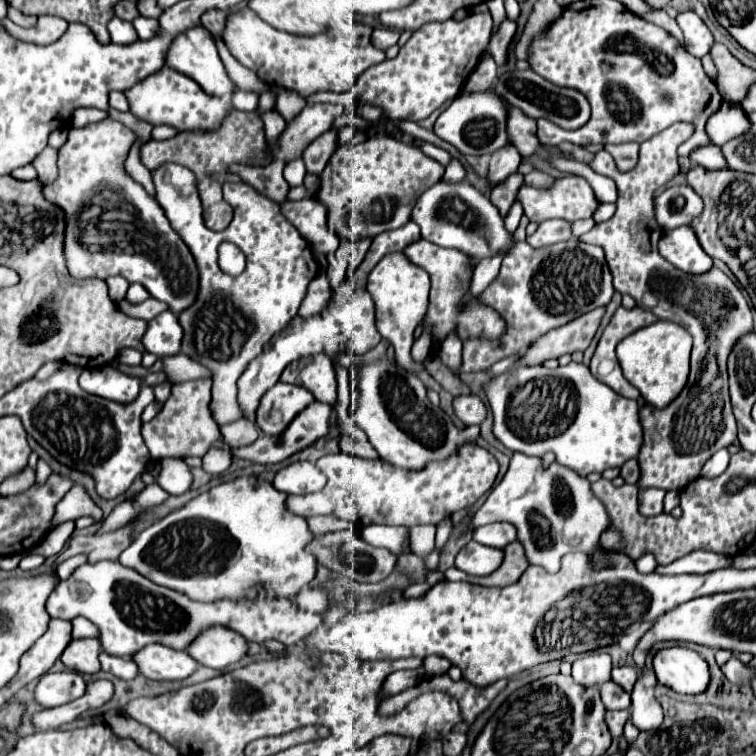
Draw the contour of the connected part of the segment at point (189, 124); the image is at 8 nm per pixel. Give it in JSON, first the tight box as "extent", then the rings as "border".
{"extent":[124,68,232,132],"border":[[[160,68],[158,72],[154,72],[152,76],[148,76],[146,80],[140,80],[138,84],[134,84],[130,90],[124,90],[128,102],[130,102],[130,112],[138,118],[144,120],[152,126],[172,126],[178,132],[184,130],[198,130],[198,132],[212,132],[220,128],[222,120],[228,116],[228,112],[232,110],[232,104],[226,102],[220,96],[210,96],[206,94],[192,78],[188,78],[186,74],[180,74],[172,68]]]}

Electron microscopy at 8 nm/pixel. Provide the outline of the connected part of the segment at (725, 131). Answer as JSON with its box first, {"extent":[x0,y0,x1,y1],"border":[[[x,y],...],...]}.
{"extent":[706,102,750,146],"border":[[[722,102],[720,108],[706,122],[706,134],[710,142],[716,146],[722,146],[726,140],[734,136],[742,136],[746,128],[750,128],[746,114],[738,108],[738,104],[730,104],[730,102]]]}

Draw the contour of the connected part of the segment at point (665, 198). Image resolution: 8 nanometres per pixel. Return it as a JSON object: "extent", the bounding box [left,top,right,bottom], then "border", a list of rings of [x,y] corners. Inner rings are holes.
{"extent":[654,186,702,230],"border":[[[690,186],[666,188],[654,198],[654,216],[666,230],[686,226],[702,212],[702,198]]]}

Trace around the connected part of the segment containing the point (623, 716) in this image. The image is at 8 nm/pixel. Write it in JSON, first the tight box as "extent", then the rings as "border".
{"extent":[606,710,630,738],"border":[[[616,710],[616,712],[606,712],[606,724],[610,728],[610,734],[614,738],[622,736],[624,732],[624,724],[628,722],[630,718],[630,710]]]}

